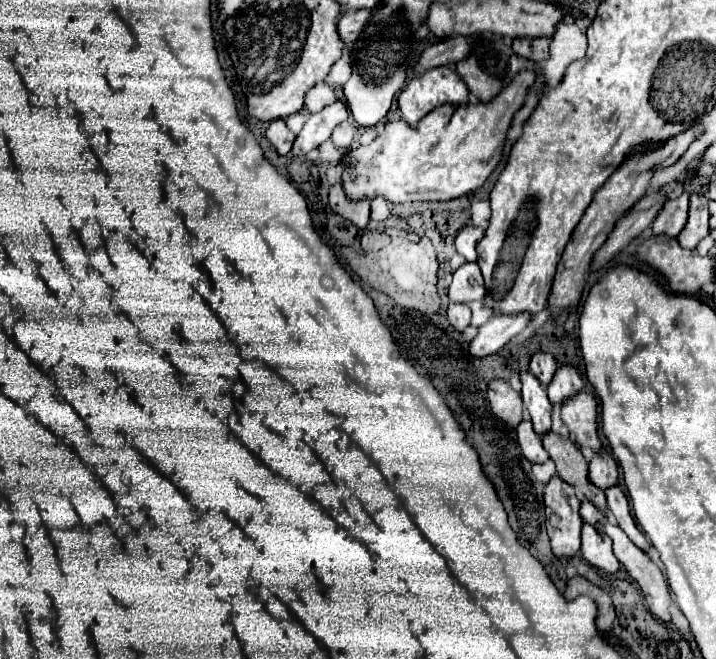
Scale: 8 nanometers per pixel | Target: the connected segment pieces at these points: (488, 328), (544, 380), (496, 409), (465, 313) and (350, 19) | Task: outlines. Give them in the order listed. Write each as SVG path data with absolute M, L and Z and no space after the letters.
M528 314L492 316L482 328L478 328L478 334L468 344L468 354L472 358L484 358L484 356L490 356L490 354L502 350L502 346L512 336L522 332L528 326L528 322L530 322Z
M536 352L530 360L530 374L534 374L544 388L552 382L556 368L558 368L558 362L554 360L552 354L546 354L546 352Z
M492 380L488 384L488 400L496 418L508 426L518 426L524 420L524 406L520 394L510 388L506 380Z
M450 302L448 304L448 322L462 332L468 324L470 324L470 308L466 304L458 304L458 302Z
M356 10L356 12L344 12L344 16L340 16L338 20L338 32L340 32L340 40L348 46L352 44L358 34L364 30L368 18L372 16L370 10Z

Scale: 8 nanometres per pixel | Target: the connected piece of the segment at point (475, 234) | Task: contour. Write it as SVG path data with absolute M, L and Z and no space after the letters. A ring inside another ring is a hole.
M474 226L462 228L454 240L456 252L462 254L468 262L476 262L476 244L482 240L482 236L484 236L482 228L474 228Z

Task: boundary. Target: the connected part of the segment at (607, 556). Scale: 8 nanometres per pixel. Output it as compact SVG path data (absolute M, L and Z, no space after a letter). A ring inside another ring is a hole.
M590 524L582 526L582 556L592 566L596 566L608 574L616 574L620 570L620 562L616 560L616 556L612 552L612 540Z

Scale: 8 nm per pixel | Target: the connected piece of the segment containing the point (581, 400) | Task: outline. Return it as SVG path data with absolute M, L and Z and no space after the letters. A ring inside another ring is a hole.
M578 392L574 398L562 404L562 422L570 430L574 442L584 452L602 452L602 442L598 438L598 424L596 424L596 396L588 392Z

